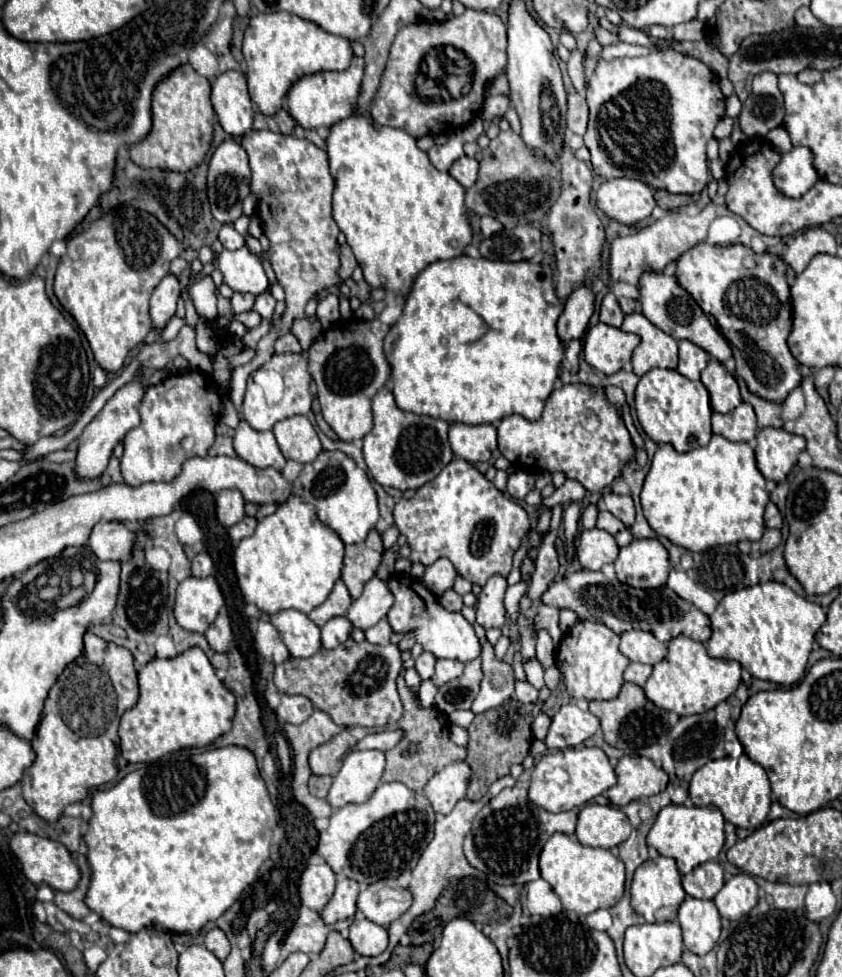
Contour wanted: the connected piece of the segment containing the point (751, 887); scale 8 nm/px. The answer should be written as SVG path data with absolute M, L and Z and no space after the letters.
M750 874L732 876L714 898L720 916L726 920L740 920L747 916L757 902L758 884Z

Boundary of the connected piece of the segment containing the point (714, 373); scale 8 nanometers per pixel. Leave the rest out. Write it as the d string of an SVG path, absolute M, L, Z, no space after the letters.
M712 358L702 370L702 384L710 392L710 404L714 412L728 414L742 404L736 378L716 358Z

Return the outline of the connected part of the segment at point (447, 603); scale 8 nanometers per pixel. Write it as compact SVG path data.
M448 588L448 590L442 592L442 594L438 594L436 598L438 598L440 606L442 606L444 610L448 610L448 612L458 612L458 610L462 608L462 596L456 594L452 588Z

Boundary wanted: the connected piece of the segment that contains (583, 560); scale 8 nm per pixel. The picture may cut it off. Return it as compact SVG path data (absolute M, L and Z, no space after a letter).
M600 528L584 530L580 534L576 556L580 564L588 570L600 570L604 564L610 564L618 556L618 544L612 534Z

